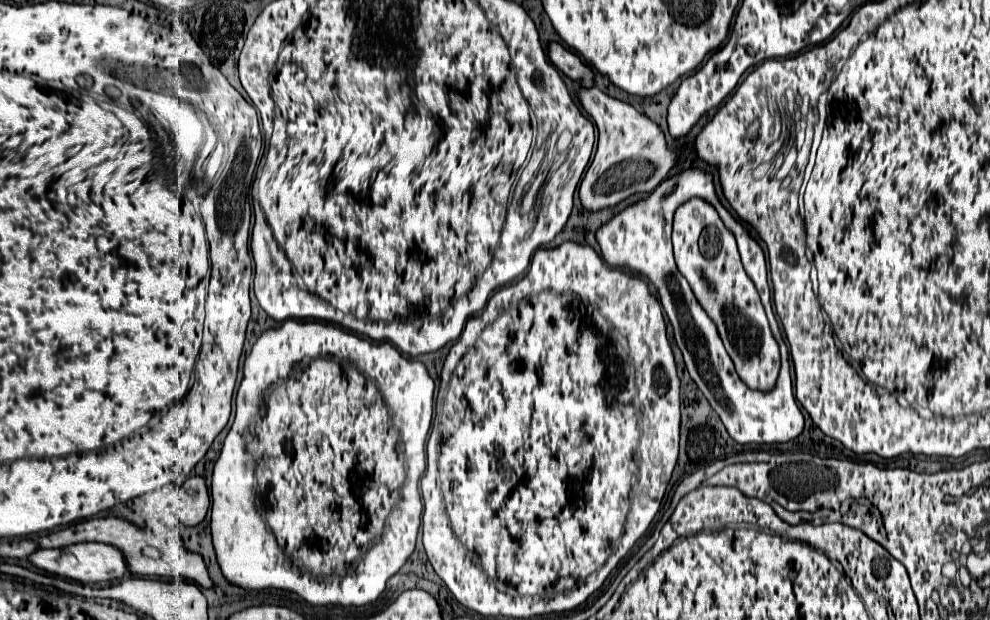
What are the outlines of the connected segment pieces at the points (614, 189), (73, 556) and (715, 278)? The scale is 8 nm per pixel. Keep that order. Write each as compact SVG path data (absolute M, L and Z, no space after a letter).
M576 84L576 98L590 120L596 122L600 132L594 160L588 166L578 190L584 210L598 212L602 208L616 206L634 192L652 192L676 162L676 152L666 148L660 128L630 104L604 94L596 86L586 88Z
M84 542L76 546L64 546L64 548L50 548L50 550L36 550L28 556L28 562L36 566L38 570L60 576L66 580L74 580L80 584L100 584L100 582L112 582L126 576L126 560L124 556L108 544L98 542Z
M692 198L678 206L671 238L678 270L688 280L702 308L714 318L738 376L748 388L770 392L776 386L780 372L780 350L770 332L758 290L740 262L734 234L724 226L710 202Z

